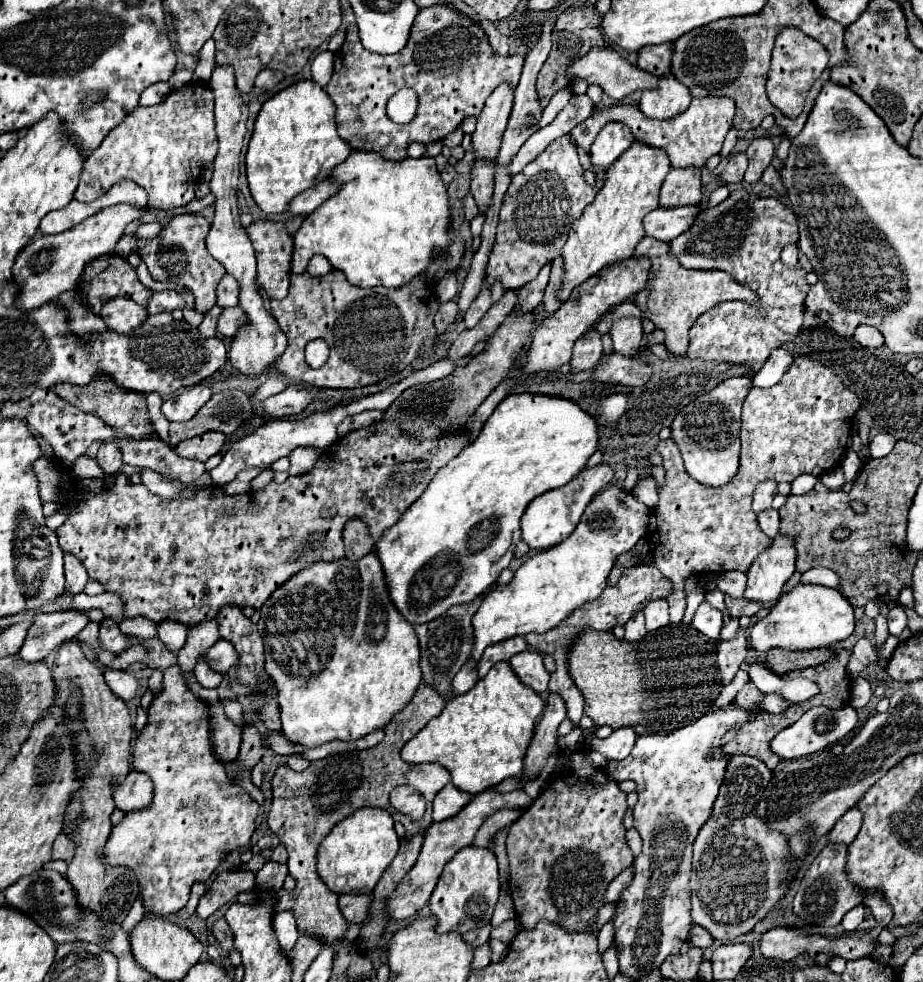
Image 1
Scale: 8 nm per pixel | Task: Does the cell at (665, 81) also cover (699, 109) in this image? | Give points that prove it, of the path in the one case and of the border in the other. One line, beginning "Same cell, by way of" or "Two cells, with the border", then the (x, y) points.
Two cells, with the border (638, 106), (648, 118), (671, 120), (673, 117), (686, 112), (690, 107), (693, 97)

